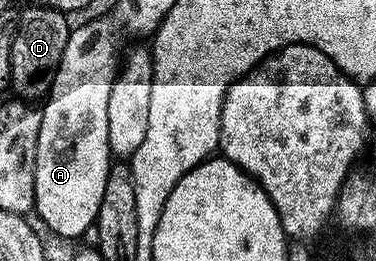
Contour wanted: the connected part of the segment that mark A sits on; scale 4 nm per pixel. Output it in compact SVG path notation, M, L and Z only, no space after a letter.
M96 18L93 22L88 22L85 26L76 26L72 34L68 37L66 52L62 58L62 64L54 76L52 93L48 95L42 106L40 116L40 131L38 132L38 148L36 149L36 168L34 172L34 184L36 188L36 208L35 213L40 214L40 218L57 234L60 238L80 238L84 233L91 231L96 225L96 217L102 208L102 198L106 196L106 180L110 168L114 165L114 155L110 148L108 133L110 132L110 120L106 116L106 108L110 108L110 88L114 88L116 75L118 73L118 59L120 54L120 42L116 39L116 26L108 18Z

